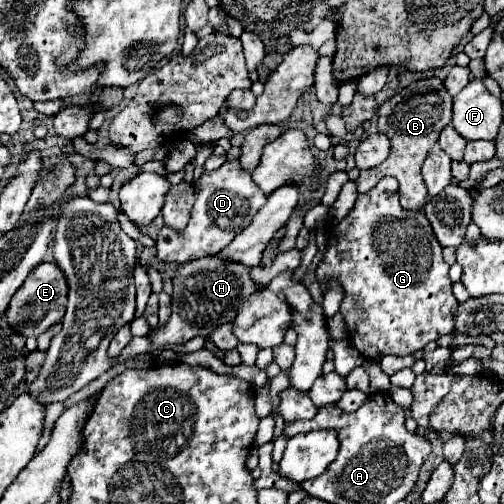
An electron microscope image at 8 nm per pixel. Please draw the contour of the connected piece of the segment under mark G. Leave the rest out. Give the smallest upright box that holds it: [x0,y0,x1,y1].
[316,177,458,361]

